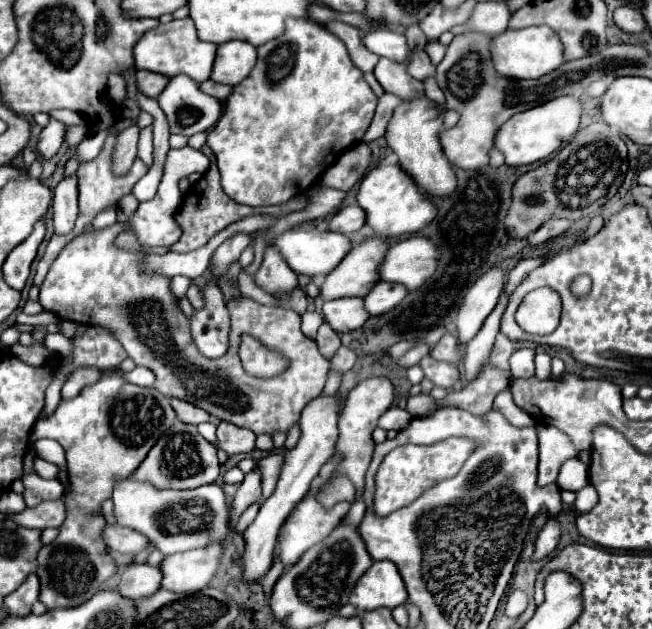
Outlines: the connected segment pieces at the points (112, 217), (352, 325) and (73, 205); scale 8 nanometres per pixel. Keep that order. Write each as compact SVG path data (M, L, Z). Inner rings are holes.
M108 209L104 213L98 213L92 225L94 225L94 229L106 229L106 227L110 227L114 223L116 223L116 211L114 209Z
M342 297L326 301L322 311L326 323L340 333L358 329L370 317L368 311L364 309L364 297Z
M68 177L56 185L52 213L54 213L54 233L68 235L74 229L74 221L78 217L76 177Z

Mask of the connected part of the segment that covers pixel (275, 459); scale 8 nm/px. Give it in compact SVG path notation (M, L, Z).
M274 453L258 463L260 481L262 481L262 499L272 495L272 489L276 487L276 477L280 475L280 461L282 461L282 455Z

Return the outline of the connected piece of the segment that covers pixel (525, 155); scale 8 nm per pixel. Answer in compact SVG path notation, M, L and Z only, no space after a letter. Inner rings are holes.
M574 95L558 97L544 105L532 107L512 117L508 123L500 127L500 133L496 133L496 147L504 153L508 165L530 165L540 159L546 159L578 131L582 109L582 101Z

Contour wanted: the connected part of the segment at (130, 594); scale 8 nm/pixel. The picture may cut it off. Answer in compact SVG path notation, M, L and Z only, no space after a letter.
M132 563L124 569L118 591L122 597L128 599L142 599L154 595L162 587L162 571L160 567L148 565L148 563Z

